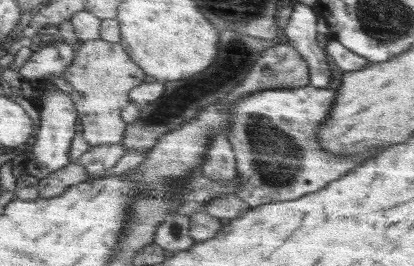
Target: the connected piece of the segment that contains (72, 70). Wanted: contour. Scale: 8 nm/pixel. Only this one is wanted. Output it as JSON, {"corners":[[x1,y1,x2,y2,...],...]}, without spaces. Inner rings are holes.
{"corners":[[97,38,80,42,75,50,73,62,63,72,65,79,73,86,70,97,83,124,83,138,90,146,120,143,127,123,121,119,121,110,129,104,129,90,145,82,146,73,120,43]]}

